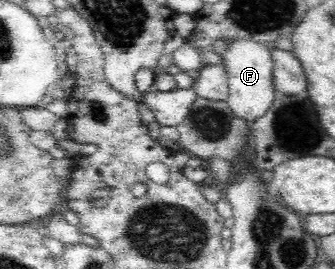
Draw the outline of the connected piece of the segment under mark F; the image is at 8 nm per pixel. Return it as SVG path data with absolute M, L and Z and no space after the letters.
M232 40L229 49L222 55L222 66L228 73L229 93L225 100L232 112L249 124L259 120L274 104L272 46L255 40Z

